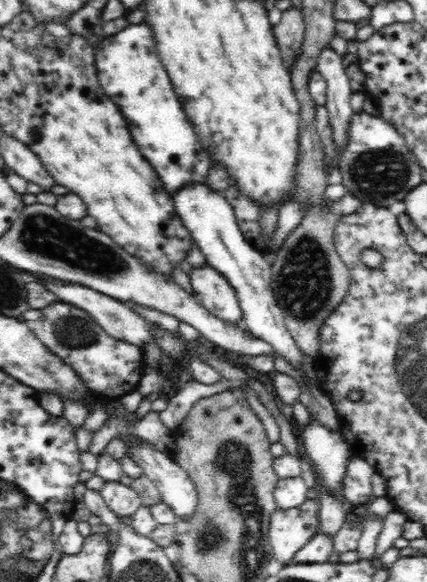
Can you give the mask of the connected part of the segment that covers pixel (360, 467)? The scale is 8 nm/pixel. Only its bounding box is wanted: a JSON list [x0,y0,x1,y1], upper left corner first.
[342,456,374,505]

